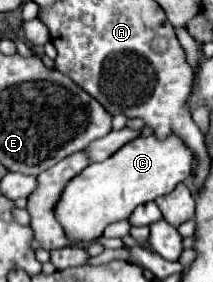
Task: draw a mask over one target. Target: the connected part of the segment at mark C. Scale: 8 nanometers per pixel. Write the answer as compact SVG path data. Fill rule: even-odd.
M137 137L119 151L115 151L103 163L91 163L81 175L75 175L63 189L59 205L55 205L55 219L63 225L71 243L93 243L105 227L113 221L127 219L137 205L155 201L185 181L193 169L193 153L183 145L179 137L167 137L165 141L151 137Z

